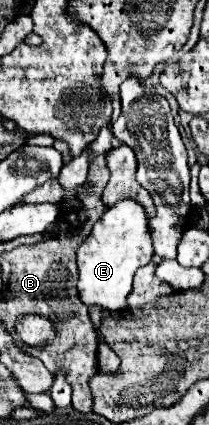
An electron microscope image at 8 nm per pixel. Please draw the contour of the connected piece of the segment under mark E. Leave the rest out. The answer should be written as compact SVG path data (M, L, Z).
M133 199L119 201L115 207L105 209L101 219L93 225L91 235L77 251L79 281L77 289L87 307L99 305L105 311L125 309L125 297L131 293L133 275L139 267L147 265L153 257L153 245L149 237L149 219L141 203Z

